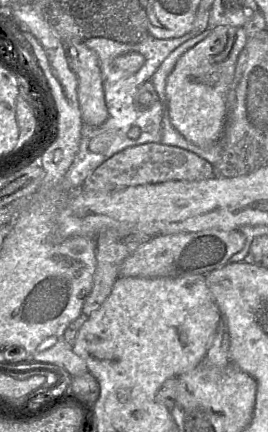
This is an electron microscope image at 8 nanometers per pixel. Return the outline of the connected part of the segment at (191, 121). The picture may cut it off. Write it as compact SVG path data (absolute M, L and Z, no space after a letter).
M220 25L211 30L204 40L187 50L177 61L166 81L166 109L173 127L189 142L206 148L218 142L224 132L228 109L226 96L234 78L240 52L247 43L244 27Z

